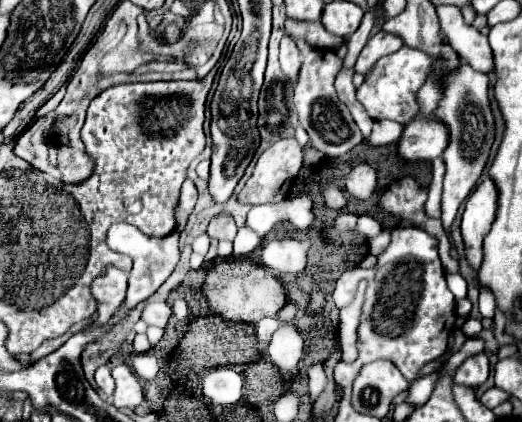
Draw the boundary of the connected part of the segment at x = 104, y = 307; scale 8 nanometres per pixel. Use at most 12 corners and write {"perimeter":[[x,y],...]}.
{"perimeter":[[106,270],[92,284],[98,318],[92,328],[108,322],[124,302],[128,274]]}

